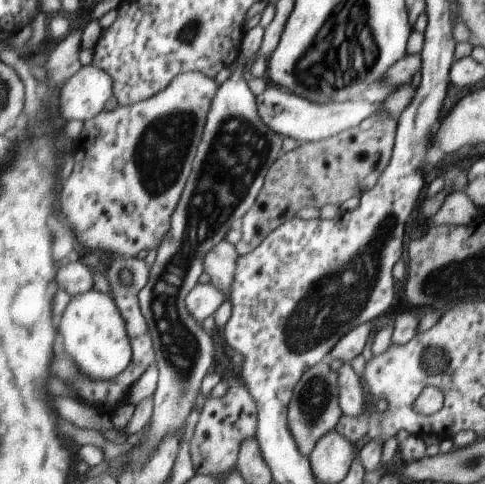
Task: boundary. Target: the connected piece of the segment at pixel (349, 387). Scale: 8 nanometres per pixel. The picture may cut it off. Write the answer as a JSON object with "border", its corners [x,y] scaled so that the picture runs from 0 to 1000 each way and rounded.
{"border":[[[711,750],[697,769],[697,835],[707,857],[736,862],[751,843],[751,804],[740,777],[722,750]]]}

